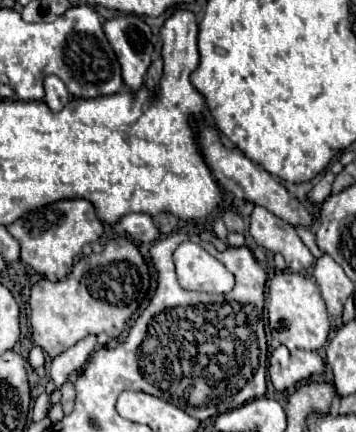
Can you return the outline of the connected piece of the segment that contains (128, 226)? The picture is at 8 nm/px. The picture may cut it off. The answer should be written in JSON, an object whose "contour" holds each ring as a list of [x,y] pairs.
{"contour":[[[130,213],[126,217],[122,217],[120,223],[114,225],[114,229],[126,237],[130,237],[134,243],[154,243],[160,237],[158,227],[154,225],[150,215],[144,213]]]}

